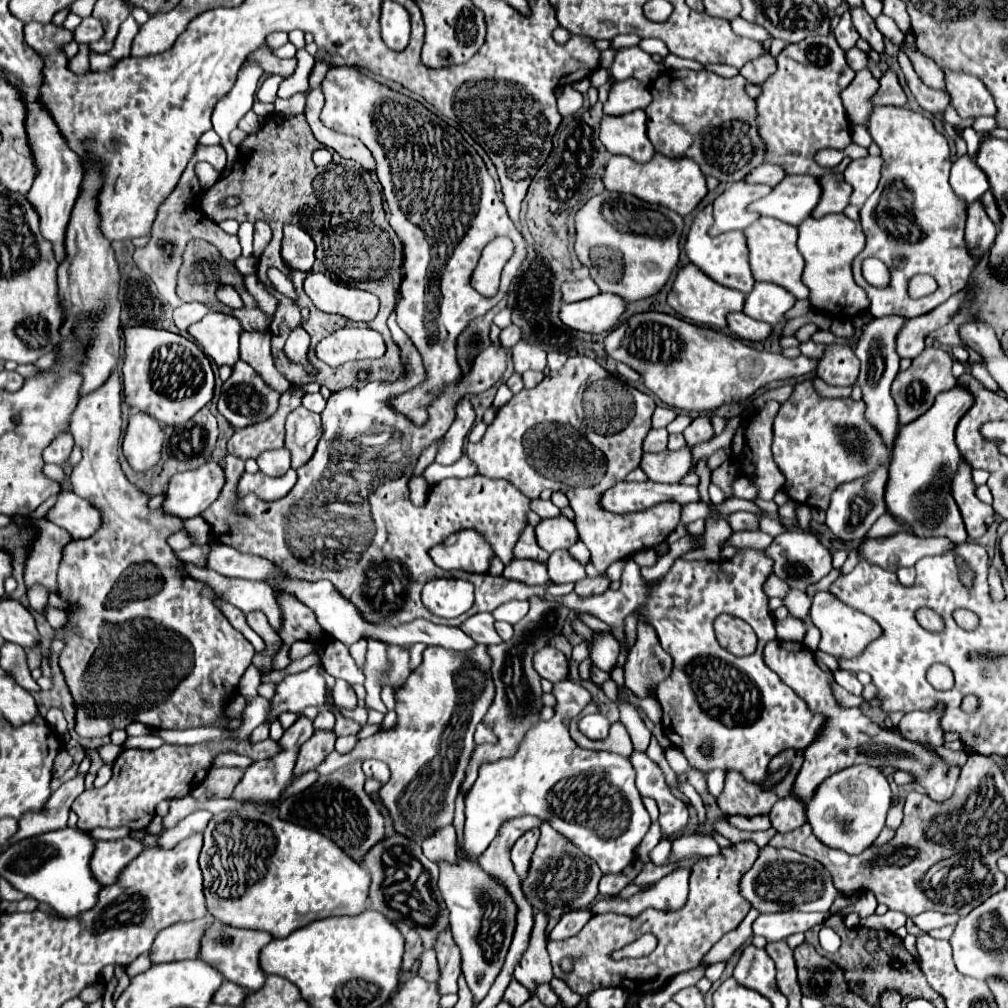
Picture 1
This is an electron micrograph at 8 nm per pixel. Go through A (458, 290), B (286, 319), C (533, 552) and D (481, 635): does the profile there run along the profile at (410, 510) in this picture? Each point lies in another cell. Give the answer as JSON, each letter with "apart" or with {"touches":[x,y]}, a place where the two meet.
{"A":{"touches":[420,383]},"B":{"touches":[394,339]},"C":{"touches":[517,540]},"D":{"touches":[483,612]}}

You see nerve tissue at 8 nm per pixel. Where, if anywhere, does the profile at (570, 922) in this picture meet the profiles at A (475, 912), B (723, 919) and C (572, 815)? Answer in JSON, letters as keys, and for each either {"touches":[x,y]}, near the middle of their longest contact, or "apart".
{"A":"apart","B":{"touches":[574,935]},"C":"apart"}

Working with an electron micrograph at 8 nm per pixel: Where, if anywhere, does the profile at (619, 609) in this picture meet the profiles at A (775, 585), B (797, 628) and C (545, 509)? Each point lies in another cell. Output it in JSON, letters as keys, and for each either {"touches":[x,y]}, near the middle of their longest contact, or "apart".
{"A":{"touches":[763,584]},"B":{"touches":[775,630]},"C":"apart"}

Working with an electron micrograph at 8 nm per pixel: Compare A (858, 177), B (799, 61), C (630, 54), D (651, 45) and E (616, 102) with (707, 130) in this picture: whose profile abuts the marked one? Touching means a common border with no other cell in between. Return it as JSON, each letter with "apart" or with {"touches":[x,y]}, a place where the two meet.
{"A":"apart","B":{"touches":[757,130]},"C":{"touches":[655,78]},"D":"apart","E":{"touches":[651,97]}}

